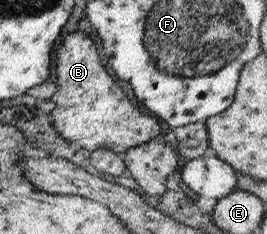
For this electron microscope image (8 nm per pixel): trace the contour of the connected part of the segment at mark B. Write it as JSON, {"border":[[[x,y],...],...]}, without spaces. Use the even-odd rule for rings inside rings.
{"border":[[[71,32],[55,50],[55,76],[59,88],[49,104],[49,124],[53,126],[55,135],[59,135],[73,146],[73,153],[91,153],[95,149],[107,149],[114,153],[123,154],[128,148],[143,144],[159,134],[157,118],[147,116],[139,108],[131,104],[125,92],[117,86],[117,82],[107,74],[103,64],[99,62],[97,44],[83,32]]]}

